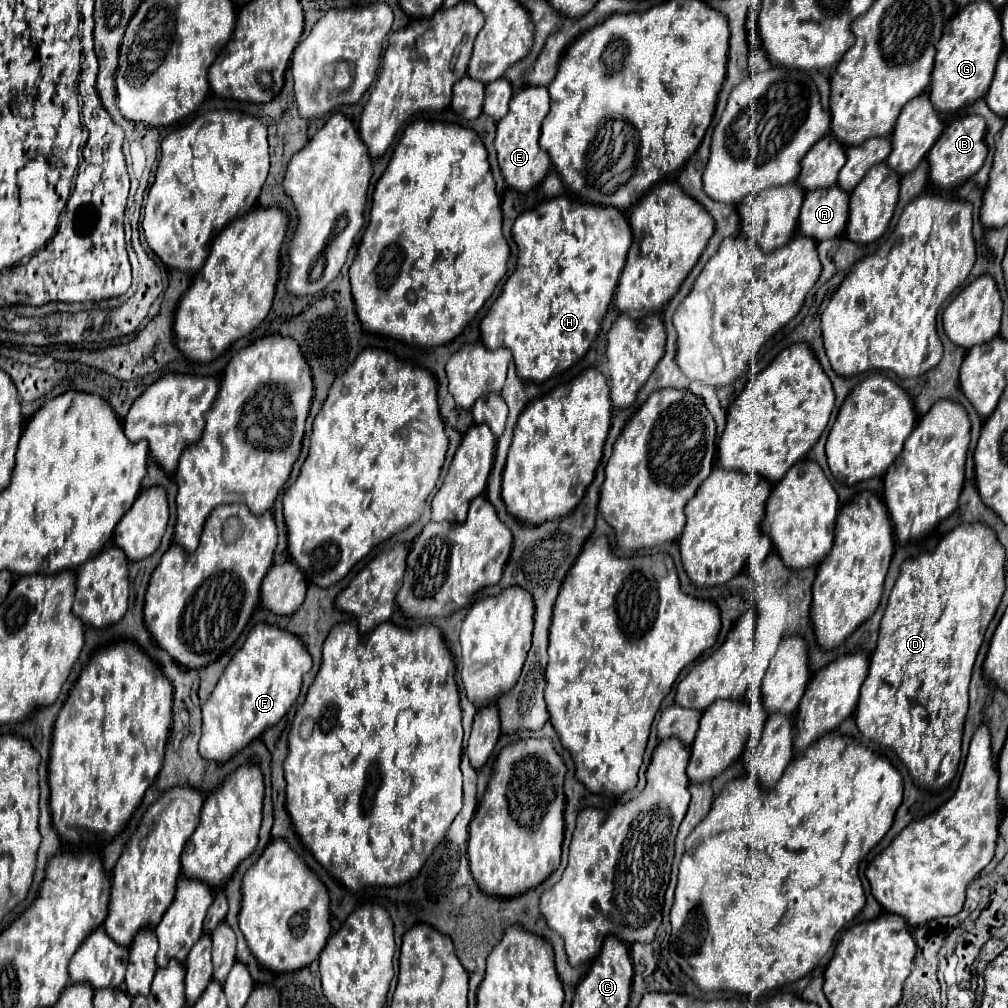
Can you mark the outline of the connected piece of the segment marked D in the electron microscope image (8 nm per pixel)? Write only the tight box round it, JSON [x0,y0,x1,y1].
[855,523,1005,791]

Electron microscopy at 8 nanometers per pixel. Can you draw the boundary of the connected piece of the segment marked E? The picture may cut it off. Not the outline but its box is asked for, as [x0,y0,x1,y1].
[495,87,551,191]

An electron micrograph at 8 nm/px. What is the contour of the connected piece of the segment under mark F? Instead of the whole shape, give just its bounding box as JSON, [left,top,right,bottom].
[199,625,311,763]

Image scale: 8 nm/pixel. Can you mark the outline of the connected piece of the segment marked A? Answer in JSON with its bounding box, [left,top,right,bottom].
[799,185,849,241]

